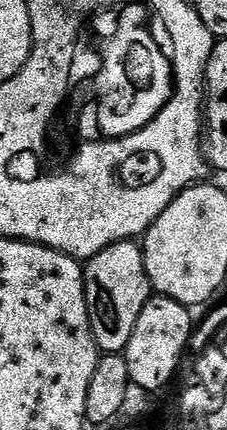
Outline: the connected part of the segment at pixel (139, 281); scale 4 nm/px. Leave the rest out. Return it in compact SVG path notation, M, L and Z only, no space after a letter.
M136 241L116 242L95 257L88 259L85 271L85 295L91 320L93 339L97 341L98 351L107 354L119 354L125 351L131 340L131 332L135 332L135 320L139 320L139 312L148 304L151 297L149 277L145 271L145 252Z

